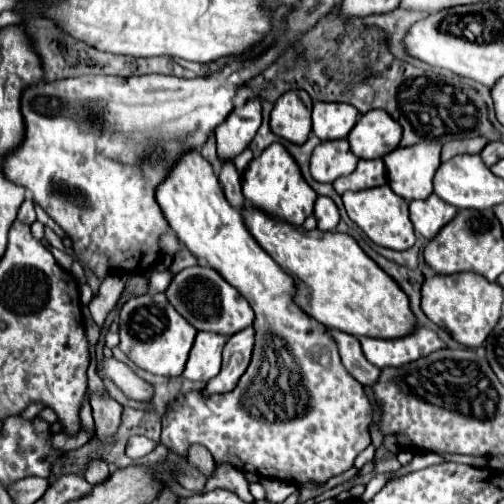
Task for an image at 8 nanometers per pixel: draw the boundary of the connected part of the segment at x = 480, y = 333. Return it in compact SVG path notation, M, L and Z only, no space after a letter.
M453 273L453 275L433 275L423 281L421 287L421 309L423 313L439 325L447 327L449 335L469 349L477 349L497 325L501 317L503 289L497 283L485 281L477 273Z

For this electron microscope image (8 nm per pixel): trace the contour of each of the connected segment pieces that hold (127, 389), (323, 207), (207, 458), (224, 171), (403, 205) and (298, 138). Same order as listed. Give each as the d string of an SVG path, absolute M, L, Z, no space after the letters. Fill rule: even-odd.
M103 359L103 371L107 373L109 379L113 379L113 383L129 397L129 399L137 399L137 401L149 401L153 397L153 385L143 381L141 377L137 377L125 363L117 361L117 359Z
M319 197L315 201L315 219L317 219L317 229L333 231L339 223L337 205L329 197Z
M194 444L189 448L189 451L187 451L187 461L191 465L195 465L205 475L211 475L213 473L213 467L215 467L213 455L200 444Z
M231 161L223 163L223 167L219 171L219 183L223 187L223 193L225 193L227 201L237 211L241 211L241 209L247 207L247 201L245 201L245 197L241 193L241 177L239 177L239 173L237 173L237 169L235 169L235 165Z
M389 185L363 189L363 191L347 191L343 195L343 205L347 209L349 219L355 221L375 245L389 247L393 251L405 251L405 249L415 245L417 237L415 237L413 225L409 221L407 201L401 199L399 195L395 195Z
M305 91L281 95L271 111L271 131L289 143L303 145L311 131L311 97Z

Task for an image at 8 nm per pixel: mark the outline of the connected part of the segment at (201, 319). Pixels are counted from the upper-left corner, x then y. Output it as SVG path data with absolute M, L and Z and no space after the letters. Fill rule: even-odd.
M187 267L183 271L179 271L171 285L165 291L169 303L177 309L177 313L181 317L185 317L185 321L189 325L193 325L197 331L213 331L225 337L231 337L233 333L249 327L253 323L253 309L249 307L249 303L245 301L245 297L241 297L241 293L231 287L215 269L211 267Z

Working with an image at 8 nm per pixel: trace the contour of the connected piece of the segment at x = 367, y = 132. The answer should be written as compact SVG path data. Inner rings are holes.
M369 111L359 117L347 141L359 159L377 159L399 147L401 125L385 111Z

